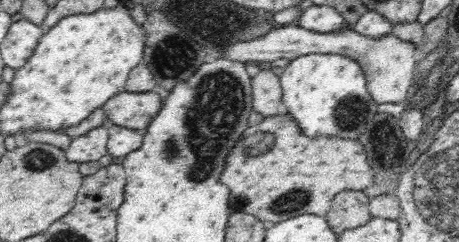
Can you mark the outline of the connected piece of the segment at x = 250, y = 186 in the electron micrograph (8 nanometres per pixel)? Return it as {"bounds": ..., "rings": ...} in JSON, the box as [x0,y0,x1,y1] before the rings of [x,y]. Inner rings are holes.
{"bounds":[222,113,374,223],"rings":[[[286,113],[281,116],[265,117],[260,125],[248,127],[242,139],[234,145],[232,153],[226,159],[222,173],[222,183],[230,187],[230,209],[254,215],[258,221],[280,223],[290,217],[304,213],[325,216],[331,211],[334,196],[341,191],[363,191],[373,184],[374,172],[366,161],[366,150],[362,143],[336,137],[318,137],[306,139],[298,124]]]}

